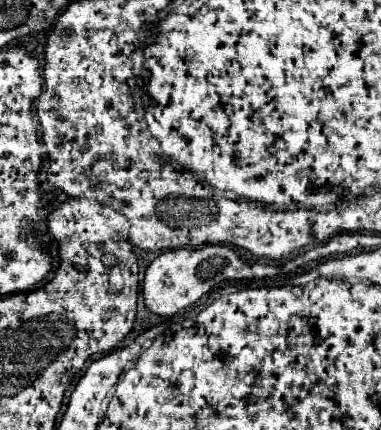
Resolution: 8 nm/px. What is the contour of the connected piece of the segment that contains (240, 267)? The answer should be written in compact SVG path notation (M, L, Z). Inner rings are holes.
M216 244L216 246L202 246L202 248L176 248L160 254L152 264L146 268L144 276L144 302L150 312L158 316L174 316L180 310L198 302L206 292L226 280L252 280L252 278L268 278L282 272L280 264L260 264L260 262L246 262L236 250Z

